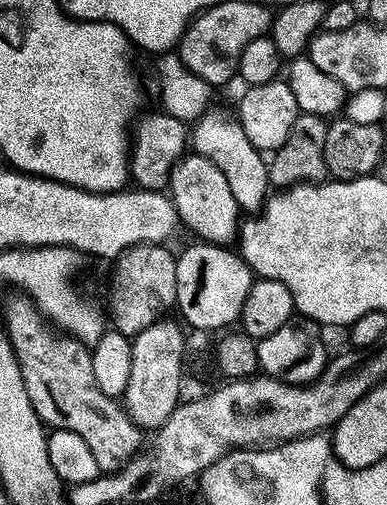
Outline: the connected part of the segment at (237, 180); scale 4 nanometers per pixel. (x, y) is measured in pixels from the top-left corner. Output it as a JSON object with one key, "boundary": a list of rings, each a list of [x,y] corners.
{"boundary":[[[206,110],[194,122],[189,135],[190,148],[199,155],[205,155],[215,165],[230,186],[231,195],[235,197],[238,208],[245,213],[257,213],[265,204],[271,187],[268,162],[247,140],[241,124],[219,111]]]}

